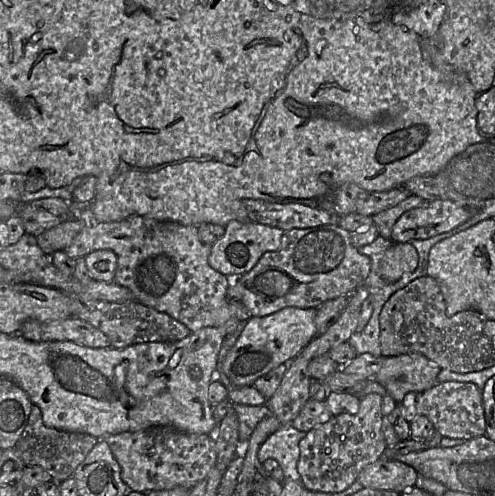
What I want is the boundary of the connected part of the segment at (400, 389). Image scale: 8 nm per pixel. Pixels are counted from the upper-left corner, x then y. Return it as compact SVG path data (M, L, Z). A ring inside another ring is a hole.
M407 353L386 358L375 380L380 383L396 402L401 403L408 393L423 392L439 383L438 375L442 368L419 353Z

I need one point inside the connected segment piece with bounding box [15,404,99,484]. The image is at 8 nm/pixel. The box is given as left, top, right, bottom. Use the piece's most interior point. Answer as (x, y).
(59, 452)

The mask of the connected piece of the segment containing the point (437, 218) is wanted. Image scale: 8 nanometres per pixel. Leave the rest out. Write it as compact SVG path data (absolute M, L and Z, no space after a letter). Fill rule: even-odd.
M451 200L427 201L421 207L416 207L403 213L392 228L390 240L393 243L411 243L414 239L428 239L435 235L450 232L468 221L475 209L461 206Z

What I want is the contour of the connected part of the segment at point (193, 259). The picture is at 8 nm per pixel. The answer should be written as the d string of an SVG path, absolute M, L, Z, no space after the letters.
M131 215L119 221L91 221L64 249L70 258L78 259L92 251L109 249L117 256L114 283L128 288L134 300L145 306L166 313L183 323L193 332L204 327L224 327L227 334L234 334L241 322L232 315L232 304L228 299L229 277L213 269L208 261L212 245L203 243L198 236L198 227L173 221L157 220L141 215Z

